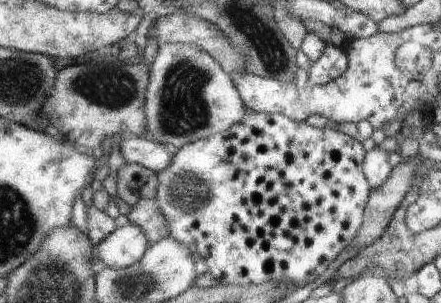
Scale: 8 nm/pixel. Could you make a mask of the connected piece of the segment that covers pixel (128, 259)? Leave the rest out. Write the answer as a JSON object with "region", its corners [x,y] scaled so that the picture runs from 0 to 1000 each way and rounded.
{"region":[[[293,736],[259,756],[218,815],[222,855],[236,881],[272,891],[308,875],[338,809],[333,769],[315,743]]]}

